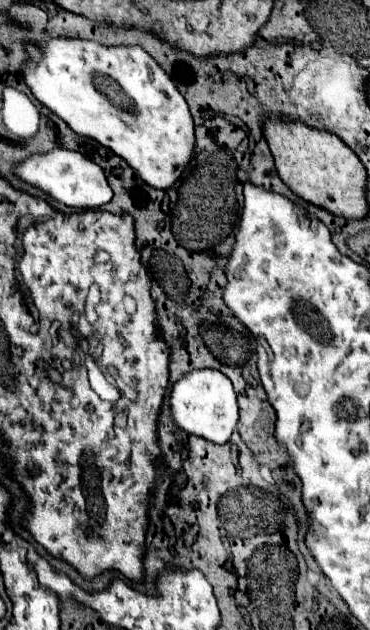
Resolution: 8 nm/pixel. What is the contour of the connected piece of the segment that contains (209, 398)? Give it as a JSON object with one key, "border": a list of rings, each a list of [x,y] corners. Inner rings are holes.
{"border":[[[193,370],[173,384],[171,390],[173,422],[187,434],[195,434],[213,444],[227,444],[237,424],[237,396],[231,380],[219,370]]]}

